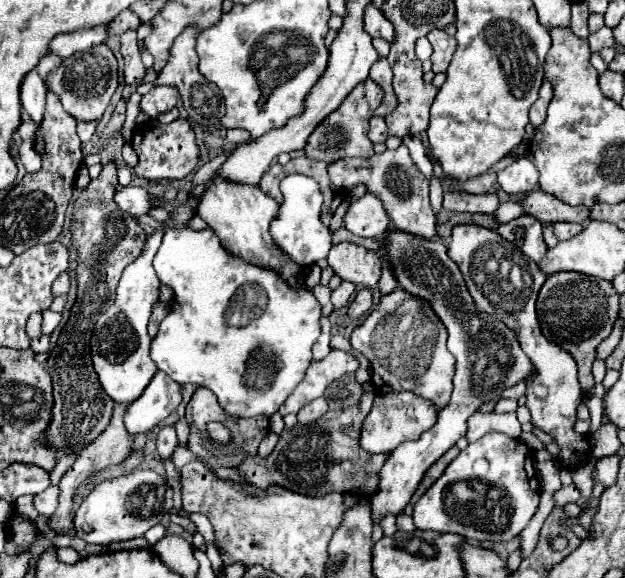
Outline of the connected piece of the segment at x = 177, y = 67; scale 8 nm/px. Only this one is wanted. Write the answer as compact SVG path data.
M186 28L174 42L172 46L172 52L170 52L170 60L166 64L166 68L158 74L158 78L149 84L142 83L138 85L137 92L140 95L145 95L154 86L160 86L160 84L170 84L170 86L176 86L178 92L180 92L180 98L182 98L182 104L184 104L184 110L188 114L188 118L192 122L198 122L200 126L214 126L216 122L220 122L220 118L224 116L226 108L224 108L224 96L220 92L220 88L216 88L216 84L210 84L208 80L204 80L204 76L200 76L198 68L196 68L196 38L198 38L200 32L196 32L194 28Z

